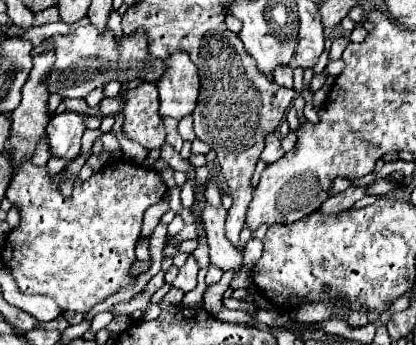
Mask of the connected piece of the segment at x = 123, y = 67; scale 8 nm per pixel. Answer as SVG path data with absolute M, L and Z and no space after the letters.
M84 25L68 35L52 35L42 45L32 49L32 57L46 51L56 53L56 63L46 77L48 91L58 93L62 99L86 97L90 91L94 91L102 83L110 83L112 79L120 83L138 77L144 81L156 81L162 75L162 59L150 57L146 35L142 31L138 31L134 37L122 37L122 41L116 43L110 29L106 29L106 33L98 33L92 25Z

